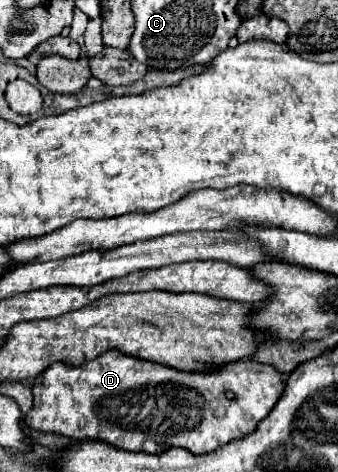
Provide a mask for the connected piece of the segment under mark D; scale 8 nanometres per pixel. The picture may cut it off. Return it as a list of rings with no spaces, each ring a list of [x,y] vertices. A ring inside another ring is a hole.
[[[107,350],[81,366],[73,368],[57,362],[41,372],[33,382],[35,402],[25,416],[25,424],[77,442],[101,440],[133,452],[161,454],[171,446],[181,446],[191,454],[207,454],[253,432],[277,404],[283,390],[281,374],[273,366],[253,360],[239,360],[217,372],[197,374],[131,358],[119,350]],[[227,392],[233,392],[235,400],[229,400]],[[211,400],[225,404],[225,416],[217,418],[211,414]]]

